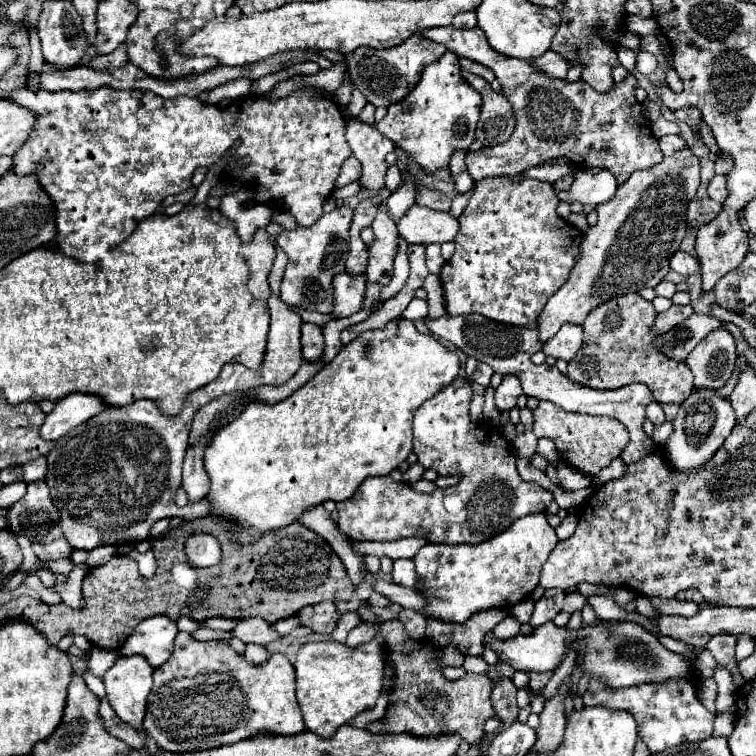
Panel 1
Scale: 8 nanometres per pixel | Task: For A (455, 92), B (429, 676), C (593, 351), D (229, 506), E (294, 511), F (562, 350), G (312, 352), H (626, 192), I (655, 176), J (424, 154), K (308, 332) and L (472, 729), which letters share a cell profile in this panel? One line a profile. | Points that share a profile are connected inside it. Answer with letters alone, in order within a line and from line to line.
A J
B L
C
D E
F
G K
H I

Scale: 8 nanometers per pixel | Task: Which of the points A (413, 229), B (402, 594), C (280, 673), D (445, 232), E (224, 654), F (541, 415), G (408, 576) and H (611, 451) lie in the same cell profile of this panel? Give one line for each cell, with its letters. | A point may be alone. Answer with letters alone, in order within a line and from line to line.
A D
B
C E
F H
G

